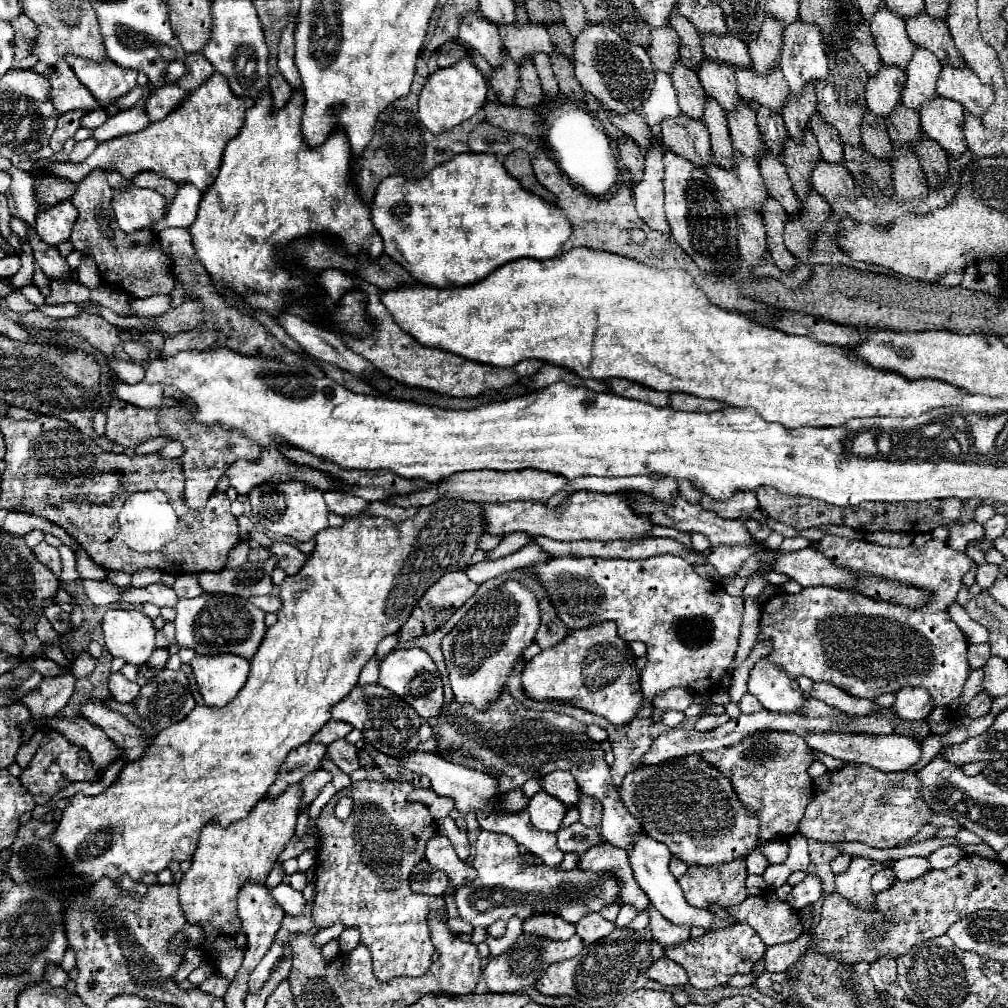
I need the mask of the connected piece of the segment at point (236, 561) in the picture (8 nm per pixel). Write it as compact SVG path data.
M240 541L236 547L232 547L230 553L228 553L228 563L226 563L226 567L240 567L240 565L246 561L248 549L250 549L250 545L248 545L246 541Z

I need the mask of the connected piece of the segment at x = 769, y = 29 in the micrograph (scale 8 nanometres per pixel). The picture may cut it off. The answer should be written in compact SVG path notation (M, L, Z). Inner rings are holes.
M768 15L764 19L764 29L760 31L760 35L748 41L752 67L756 67L758 73L764 75L768 67L772 67L774 63L780 63L782 31L784 31L784 25L780 23L780 19L772 19L772 15Z

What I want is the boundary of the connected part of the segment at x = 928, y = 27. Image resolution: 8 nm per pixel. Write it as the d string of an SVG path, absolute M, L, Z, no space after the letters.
M922 11L916 17L906 19L906 33L912 39L912 43L930 49L942 65L950 63L956 67L964 67L964 59L956 51L944 21L938 21L936 17L930 17L926 11Z

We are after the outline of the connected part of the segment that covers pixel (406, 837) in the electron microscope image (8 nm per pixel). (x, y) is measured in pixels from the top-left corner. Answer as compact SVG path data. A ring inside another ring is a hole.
M358 781L344 791L338 791L326 803L318 819L324 841L316 857L316 899L312 909L314 923L320 929L330 927L334 923L358 927L360 943L366 945L372 953L374 977L384 983L396 977L420 977L428 971L434 947L430 941L426 915L434 909L446 907L442 897L416 895L414 891L410 891L408 885L412 867L420 859L424 859L424 845L436 833L436 821L432 819L428 809L422 803L408 799L412 789L414 787L410 781ZM340 797L354 799L354 809L346 821L338 821L336 817L332 817L334 805Z

